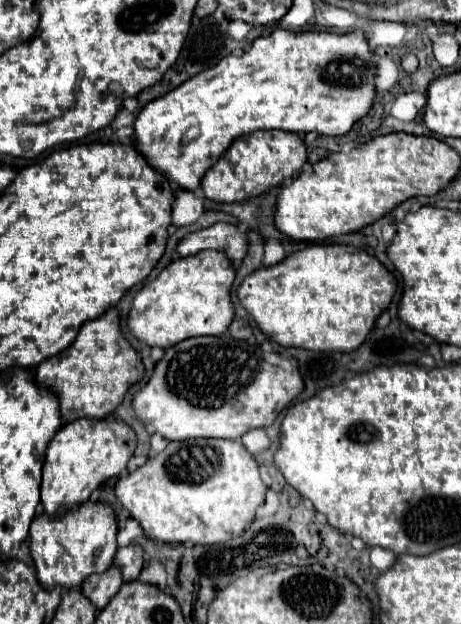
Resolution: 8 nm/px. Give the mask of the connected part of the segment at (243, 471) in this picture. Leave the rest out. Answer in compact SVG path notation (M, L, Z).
M188 439L170 441L168 447L150 457L134 473L120 477L116 483L116 497L124 509L142 525L146 537L164 543L198 543L216 545L242 535L250 521L254 521L256 509L264 503L266 485L260 477L256 459L246 451L240 441L230 439Z

